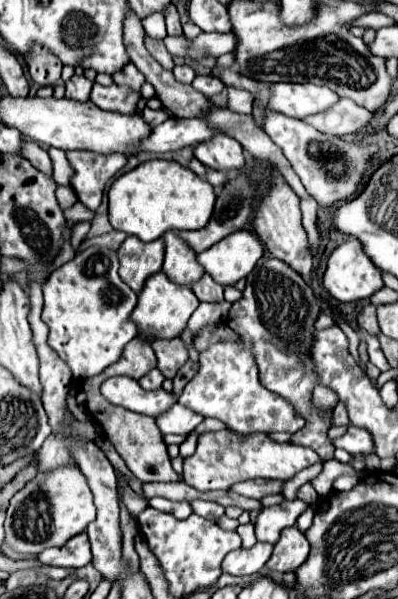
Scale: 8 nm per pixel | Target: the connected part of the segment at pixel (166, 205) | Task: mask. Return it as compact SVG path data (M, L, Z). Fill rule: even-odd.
M151 159L113 181L109 189L109 221L117 231L135 235L141 241L155 241L169 229L181 231L205 227L211 219L213 203L215 193L211 183L177 161Z

